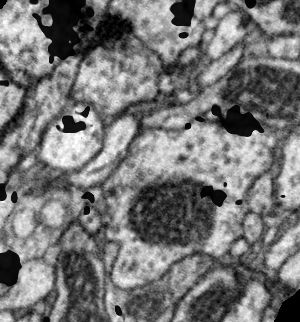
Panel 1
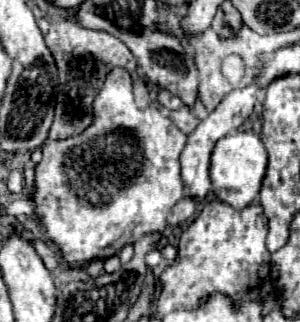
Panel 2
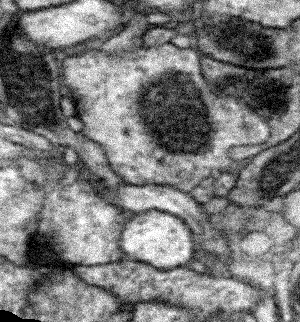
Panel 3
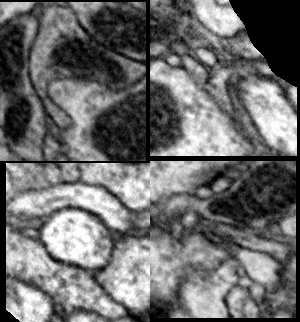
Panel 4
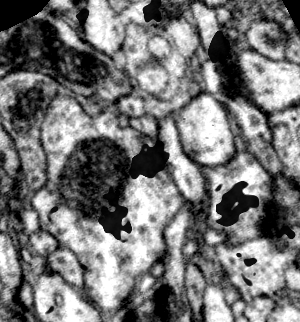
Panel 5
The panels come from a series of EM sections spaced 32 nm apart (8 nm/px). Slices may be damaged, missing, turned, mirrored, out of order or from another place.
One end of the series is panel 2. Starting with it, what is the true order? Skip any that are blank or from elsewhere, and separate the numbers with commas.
2, 4, 3, 1, 5

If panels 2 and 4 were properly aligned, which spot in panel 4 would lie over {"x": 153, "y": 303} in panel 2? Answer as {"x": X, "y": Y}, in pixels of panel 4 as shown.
{"x": 227, "y": 241}

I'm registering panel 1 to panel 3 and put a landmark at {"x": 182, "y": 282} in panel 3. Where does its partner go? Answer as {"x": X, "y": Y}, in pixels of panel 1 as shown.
{"x": 22, "y": 140}

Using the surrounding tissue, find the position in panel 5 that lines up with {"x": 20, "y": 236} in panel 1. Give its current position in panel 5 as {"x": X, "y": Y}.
{"x": 149, "y": 38}

